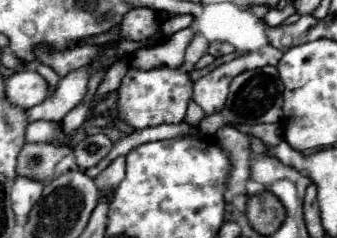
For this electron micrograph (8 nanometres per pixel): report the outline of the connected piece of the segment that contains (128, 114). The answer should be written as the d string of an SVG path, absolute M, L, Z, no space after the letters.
M132 68L126 72L120 88L120 110L118 116L128 122L132 128L148 128L158 124L176 124L184 120L186 106L192 98L192 82L184 70L170 68L154 68L154 70L138 70Z

